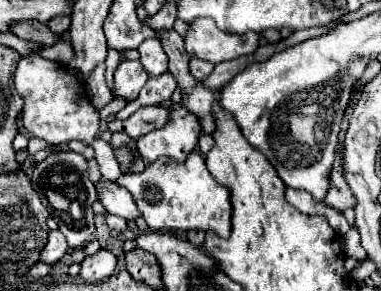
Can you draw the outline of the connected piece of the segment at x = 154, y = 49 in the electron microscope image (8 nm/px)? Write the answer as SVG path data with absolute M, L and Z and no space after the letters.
M156 38L144 40L144 42L138 46L138 52L140 52L140 62L142 62L142 66L146 68L146 72L148 72L152 78L154 78L154 76L160 76L162 72L168 70L166 54L162 52L162 46L158 44Z

